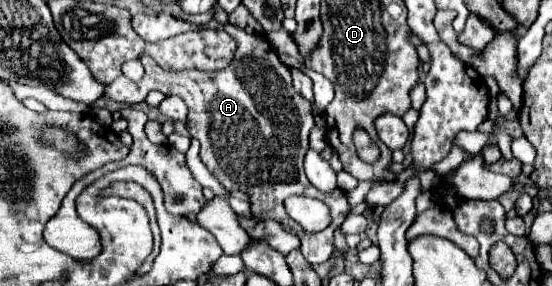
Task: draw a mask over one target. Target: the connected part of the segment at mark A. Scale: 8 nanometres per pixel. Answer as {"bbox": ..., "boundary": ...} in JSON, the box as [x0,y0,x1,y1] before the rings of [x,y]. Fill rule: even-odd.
{"bbox":[104,20,350,264],"boundary":[[[216,20],[204,24],[208,28],[220,28],[224,32],[228,32],[232,38],[236,38],[238,42],[238,50],[236,50],[236,58],[234,62],[220,70],[220,72],[200,72],[200,70],[182,70],[182,72],[174,72],[174,70],[164,70],[160,68],[150,56],[142,56],[140,62],[146,70],[144,78],[140,82],[132,82],[128,78],[118,78],[114,80],[110,86],[106,86],[104,98],[114,100],[114,102],[122,102],[122,104],[138,104],[146,98],[146,94],[150,90],[160,90],[166,96],[180,96],[186,106],[188,106],[188,130],[190,136],[198,138],[202,148],[200,148],[200,158],[204,164],[228,164],[228,190],[240,190],[240,192],[248,192],[250,194],[250,208],[252,214],[260,216],[260,218],[272,218],[278,220],[286,232],[292,232],[294,236],[300,238],[302,242],[302,254],[310,264],[320,264],[326,262],[334,250],[334,232],[336,228],[346,220],[350,204],[346,200],[346,192],[340,188],[334,188],[332,192],[320,192],[316,186],[310,184],[310,180],[304,174],[304,166],[302,160],[306,156],[308,150],[308,134],[314,126],[314,116],[312,116],[312,104],[302,98],[294,88],[292,88],[292,78],[288,68],[280,62],[278,54],[272,50],[270,42],[266,40],[266,36],[262,34],[248,34],[242,28],[236,28],[232,24],[220,24]],[[294,194],[302,194],[302,196],[312,196],[312,198],[320,198],[330,206],[330,214],[332,214],[332,224],[322,230],[322,232],[306,232],[302,230],[284,210],[284,198],[294,196]]]}

